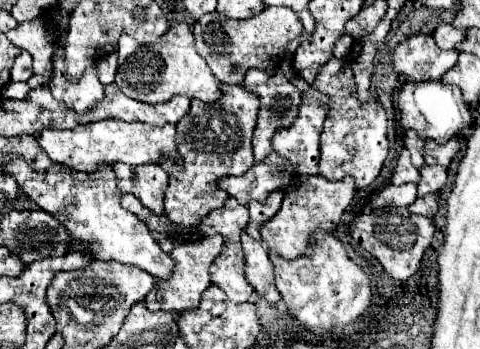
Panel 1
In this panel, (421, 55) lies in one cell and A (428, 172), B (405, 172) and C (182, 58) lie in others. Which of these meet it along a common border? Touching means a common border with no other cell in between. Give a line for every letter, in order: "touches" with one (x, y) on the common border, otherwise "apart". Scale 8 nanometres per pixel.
A: apart
B: apart
C: apart

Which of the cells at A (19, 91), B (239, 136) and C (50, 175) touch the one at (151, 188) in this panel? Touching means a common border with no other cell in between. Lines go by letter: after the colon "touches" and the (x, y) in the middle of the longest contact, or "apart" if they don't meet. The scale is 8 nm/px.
A: apart
B: touches (167, 186)
C: touches (116, 181)

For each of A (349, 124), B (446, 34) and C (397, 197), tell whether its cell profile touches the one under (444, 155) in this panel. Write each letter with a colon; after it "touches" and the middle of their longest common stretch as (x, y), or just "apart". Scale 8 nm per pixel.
A: apart
B: apart
C: apart

